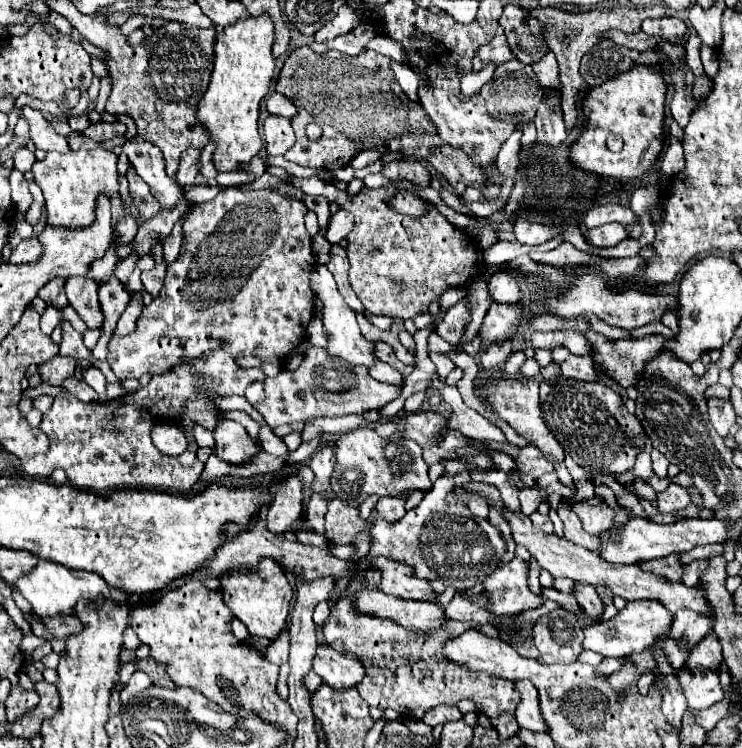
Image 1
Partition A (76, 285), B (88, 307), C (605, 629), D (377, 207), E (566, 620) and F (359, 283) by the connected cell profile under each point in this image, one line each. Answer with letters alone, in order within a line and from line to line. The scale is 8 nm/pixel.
A B
C
D F
E

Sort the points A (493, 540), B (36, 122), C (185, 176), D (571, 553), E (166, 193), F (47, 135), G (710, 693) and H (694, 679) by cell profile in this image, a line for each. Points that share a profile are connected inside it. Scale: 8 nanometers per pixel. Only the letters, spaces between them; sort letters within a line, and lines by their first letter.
A
B F
C
D
E
G H

